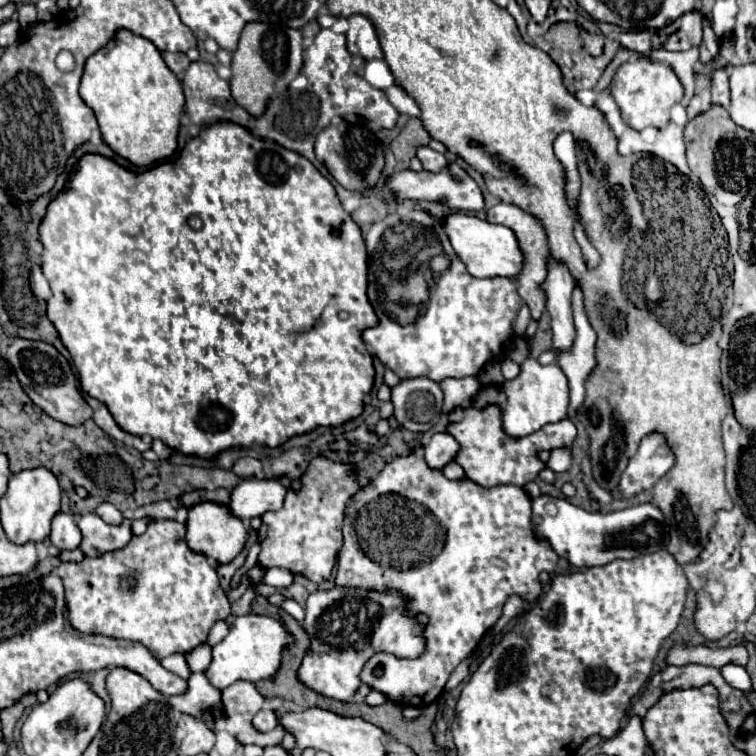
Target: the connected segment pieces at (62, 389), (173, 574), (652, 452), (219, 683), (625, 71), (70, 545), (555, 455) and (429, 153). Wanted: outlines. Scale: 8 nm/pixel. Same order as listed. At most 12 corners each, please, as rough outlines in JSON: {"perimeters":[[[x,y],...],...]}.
{"perimeters":[[[16,337],[6,359],[26,395],[66,425],[92,417],[54,345]],[[178,521],[62,563],[70,625],[188,653],[230,615]],[[652,433],[630,459],[614,497],[652,489],[674,465],[662,435]],[[236,617],[204,675],[220,691],[270,679],[292,635],[272,617]],[[666,63],[620,65],[610,91],[636,131],[668,125],[684,89]],[[56,513],[50,541],[60,551],[78,549],[82,535],[70,513]],[[572,447],[550,451],[546,467],[554,473],[572,469]],[[420,147],[416,157],[426,171],[438,173],[448,167],[442,153]]]}

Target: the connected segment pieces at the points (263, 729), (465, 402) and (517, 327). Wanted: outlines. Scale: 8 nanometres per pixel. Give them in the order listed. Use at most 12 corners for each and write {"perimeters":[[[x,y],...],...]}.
{"perimeters":[[[262,709],[252,719],[258,733],[276,727],[276,713]],[[480,377],[444,379],[444,413],[472,407]],[[530,309],[518,311],[514,333],[524,335],[530,319]]]}

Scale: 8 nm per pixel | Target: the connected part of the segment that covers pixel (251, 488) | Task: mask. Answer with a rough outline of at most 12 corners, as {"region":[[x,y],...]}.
{"region":[[244,479],[228,509],[248,521],[282,507],[286,487],[276,479]]}

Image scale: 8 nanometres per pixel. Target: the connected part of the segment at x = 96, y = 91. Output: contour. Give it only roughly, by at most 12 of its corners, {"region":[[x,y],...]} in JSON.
{"region":[[118,31],[80,97],[104,143],[150,167],[178,149],[182,85]]}

